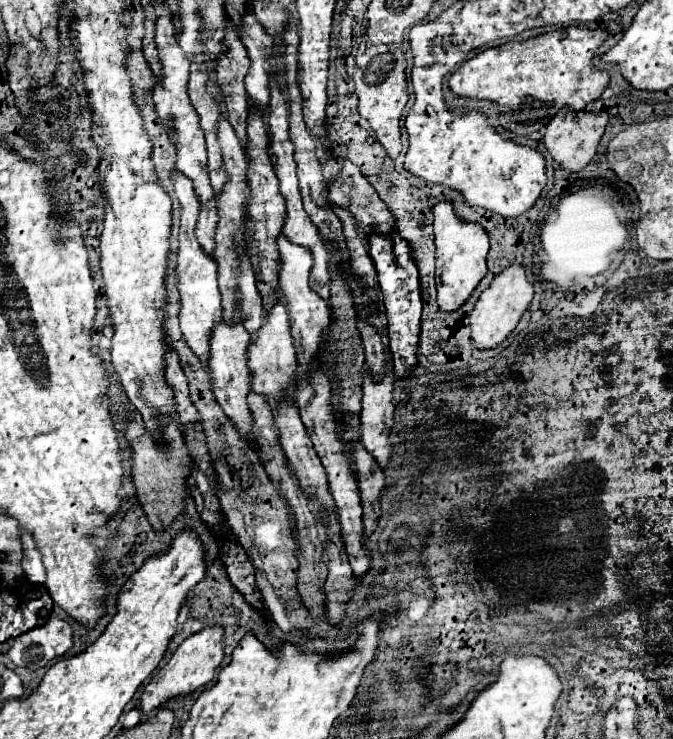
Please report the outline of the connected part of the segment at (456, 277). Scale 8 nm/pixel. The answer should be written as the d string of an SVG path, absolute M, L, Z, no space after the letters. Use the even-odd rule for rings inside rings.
M450 203L434 205L434 237L436 237L436 287L438 287L438 307L442 311L458 311L476 285L486 277L486 255L488 255L488 235L476 223L460 221Z

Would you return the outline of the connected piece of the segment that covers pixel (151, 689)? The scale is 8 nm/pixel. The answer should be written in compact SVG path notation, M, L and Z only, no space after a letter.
M206 627L200 633L188 637L168 659L168 663L156 671L150 677L150 683L144 687L140 701L138 701L138 709L142 713L150 713L154 709L160 709L166 701L182 697L182 695L190 695L192 691L196 691L198 687L208 685L214 679L216 669L220 667L222 659L224 659L224 645L222 645L222 627Z

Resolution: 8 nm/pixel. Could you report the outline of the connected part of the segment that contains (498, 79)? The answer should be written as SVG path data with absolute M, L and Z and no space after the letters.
M562 27L528 41L510 41L500 47L486 49L476 57L472 57L470 61L466 61L448 79L448 87L458 97L494 101L500 109L500 125L506 131L512 131L516 135L532 135L534 131L540 131L544 125L548 125L552 115L558 113L560 109L568 107L572 111L582 111L584 105L596 101L602 95L602 91L608 85L608 73L596 71L592 67L592 57L604 39L606 31L602 29L592 31L586 27Z

